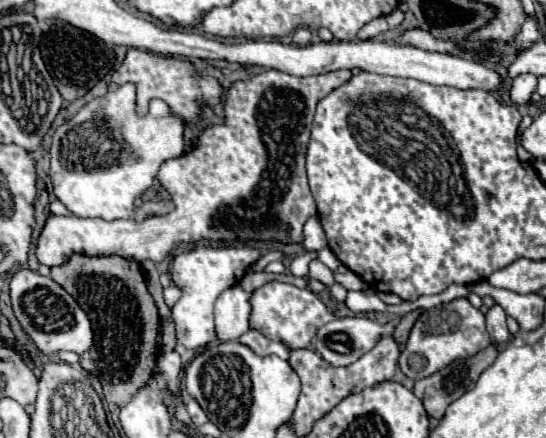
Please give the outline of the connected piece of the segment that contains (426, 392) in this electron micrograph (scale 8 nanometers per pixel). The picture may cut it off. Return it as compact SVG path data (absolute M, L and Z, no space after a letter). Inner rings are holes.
M490 344L470 358L454 360L438 374L418 380L414 384L414 394L424 402L426 412L440 420L450 402L458 400L466 390L474 388L474 382L478 382L480 374L496 360L496 356L498 348Z

